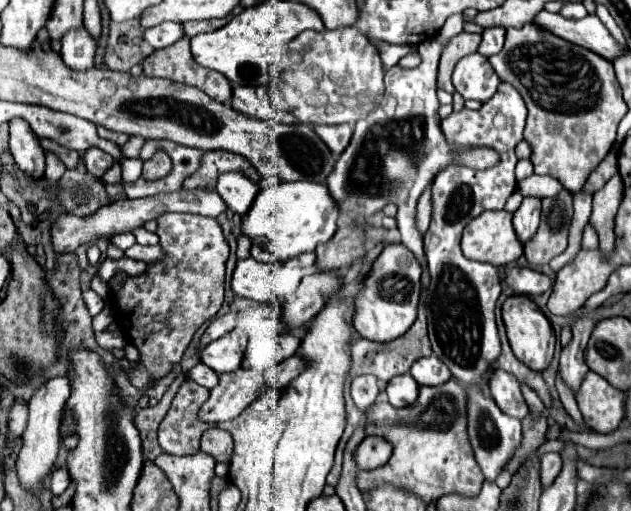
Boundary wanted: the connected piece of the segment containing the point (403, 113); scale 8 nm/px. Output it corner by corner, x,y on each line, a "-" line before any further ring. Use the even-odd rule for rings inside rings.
427,40
417,46
423,62
413,68
405,70
401,66
393,66
385,72
385,94
379,106
369,112
363,120
357,122
353,138
345,152
339,156
333,172
327,178
327,186
331,188
331,196
337,200
341,212
351,216
353,220
359,220
361,216
371,216
379,212
387,202
395,202
399,206
397,212
397,226
401,232
401,242
415,254
419,260
425,276
429,274
425,254
423,254
423,234
417,230
417,200
425,186
435,178
437,170
443,170
443,166
449,166
455,162
453,154
449,152
449,146
443,138
443,132
439,128
439,100
437,100
437,66
441,56
441,46
435,40

